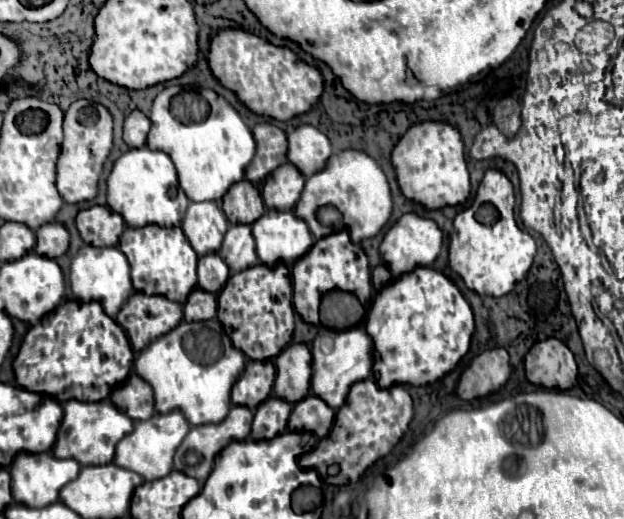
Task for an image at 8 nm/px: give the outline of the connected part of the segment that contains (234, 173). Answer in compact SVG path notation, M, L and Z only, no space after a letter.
M167 87L153 101L151 131L147 135L149 149L165 149L177 165L181 189L191 201L219 201L227 189L245 177L245 167L253 159L255 139L239 113L211 89L202 88L200 95L209 103L209 117L201 123L183 123L171 113L175 87Z

